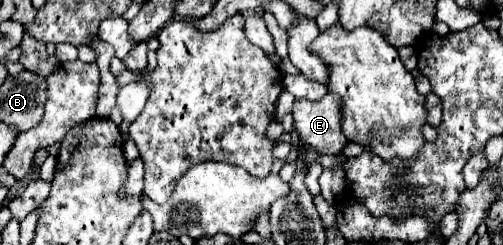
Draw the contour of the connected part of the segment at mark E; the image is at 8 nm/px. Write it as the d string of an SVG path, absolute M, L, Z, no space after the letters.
M332 94L318 102L296 100L292 118L298 138L318 154L340 154L348 144L340 132L340 100Z

